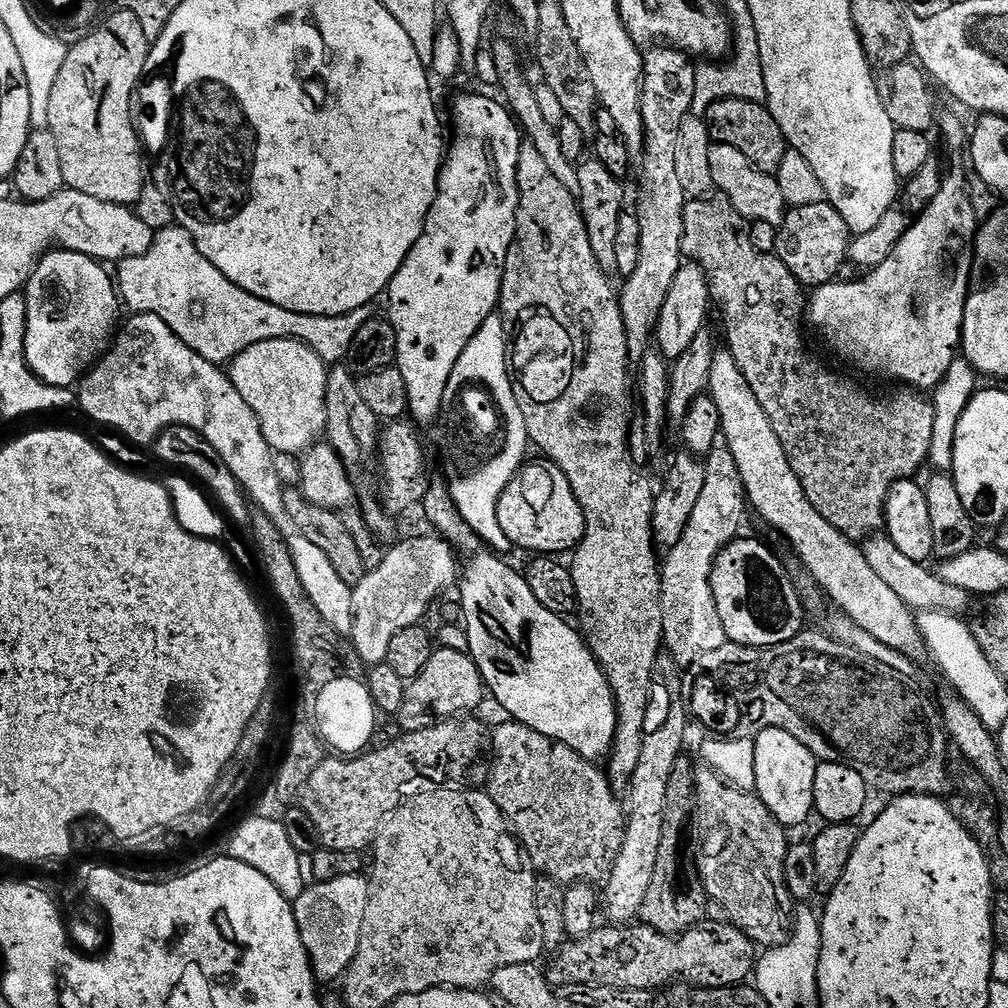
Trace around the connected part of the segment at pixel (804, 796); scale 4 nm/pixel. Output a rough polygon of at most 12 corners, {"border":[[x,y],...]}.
{"border":[[794,734],[755,736],[755,795],[785,826],[814,812],[817,759]]}

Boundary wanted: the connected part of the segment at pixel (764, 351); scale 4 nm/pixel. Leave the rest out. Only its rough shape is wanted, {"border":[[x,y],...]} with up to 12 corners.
{"border":[[724,196],[682,250],[814,510],[853,538],[928,464],[934,406],[804,353],[806,296]]}

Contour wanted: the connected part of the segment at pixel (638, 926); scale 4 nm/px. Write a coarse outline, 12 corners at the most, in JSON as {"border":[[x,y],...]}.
{"border":[[643,922],[569,938],[553,986],[735,988],[752,939],[733,923],[675,939]]}

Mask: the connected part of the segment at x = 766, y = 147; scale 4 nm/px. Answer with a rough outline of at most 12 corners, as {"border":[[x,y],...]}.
{"border":[[719,100],[702,117],[713,144],[774,174],[790,150],[764,104]]}

